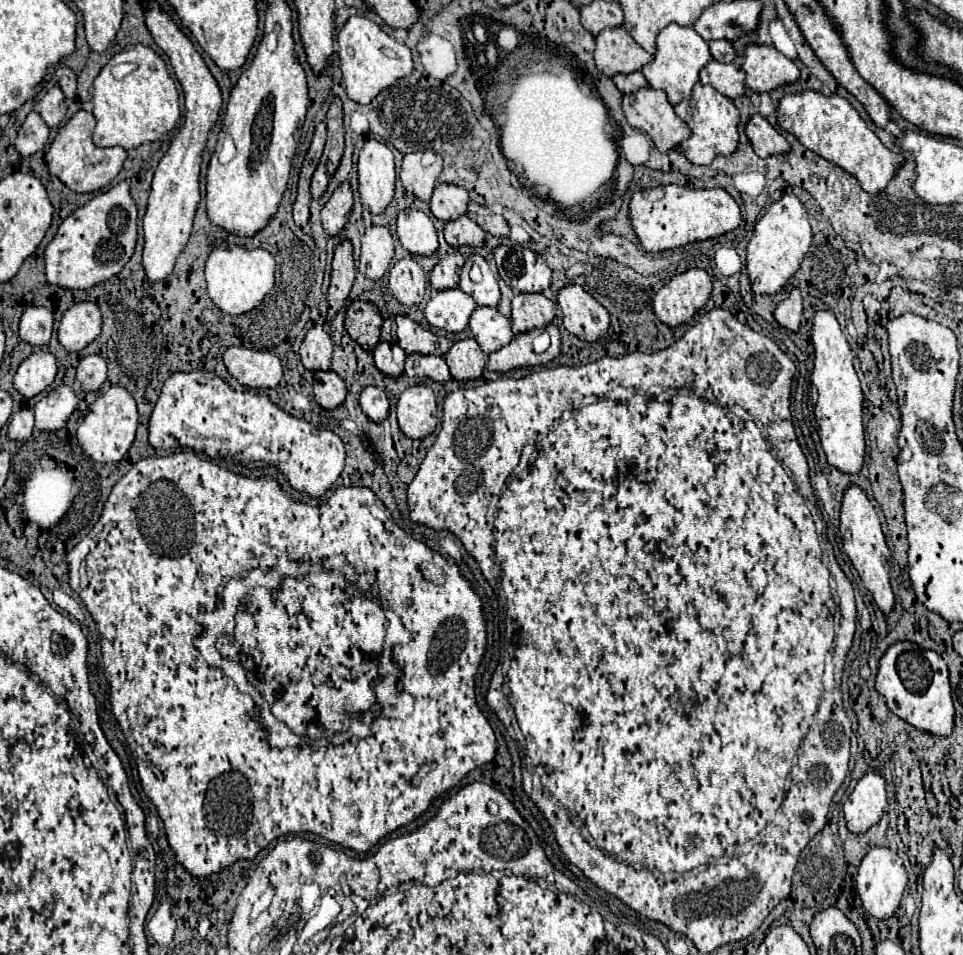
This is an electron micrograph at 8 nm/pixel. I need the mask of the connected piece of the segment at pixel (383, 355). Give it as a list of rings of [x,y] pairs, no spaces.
[[[382,340],[372,350],[372,354],[380,372],[384,372],[386,376],[402,376],[406,352],[398,344],[388,344],[386,340]]]

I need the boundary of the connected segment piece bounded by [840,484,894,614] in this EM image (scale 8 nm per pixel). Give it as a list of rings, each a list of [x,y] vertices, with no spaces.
[[[852,484],[844,490],[844,498],[842,498],[842,508],[840,508],[840,534],[842,534],[842,546],[844,552],[848,554],[848,558],[852,560],[854,568],[858,570],[862,584],[872,592],[874,602],[878,604],[878,608],[888,614],[894,606],[894,594],[888,582],[888,562],[890,562],[890,548],[886,544],[884,532],[880,528],[880,518],[872,506],[872,502],[868,500],[866,492]]]

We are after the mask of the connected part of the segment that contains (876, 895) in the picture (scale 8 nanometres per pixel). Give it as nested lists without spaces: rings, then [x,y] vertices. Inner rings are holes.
[[[872,846],[868,854],[862,858],[856,874],[856,892],[864,904],[864,910],[874,918],[890,918],[896,914],[902,894],[908,884],[908,874],[904,868],[902,858],[884,846]]]

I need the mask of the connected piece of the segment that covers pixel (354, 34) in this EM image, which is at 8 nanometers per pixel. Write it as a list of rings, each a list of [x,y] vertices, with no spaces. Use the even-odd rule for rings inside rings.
[[[352,16],[342,26],[338,34],[338,60],[346,94],[358,104],[370,104],[380,90],[392,86],[398,78],[404,78],[412,72],[410,48],[392,40],[380,30],[378,24],[364,16]]]

